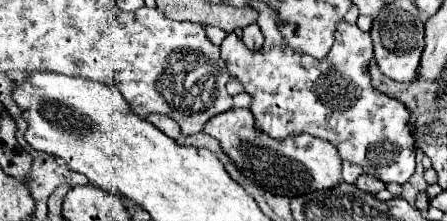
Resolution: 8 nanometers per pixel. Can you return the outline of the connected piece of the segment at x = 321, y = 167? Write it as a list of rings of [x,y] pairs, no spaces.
[[[231,108],[229,112],[213,116],[205,122],[203,132],[213,136],[221,144],[223,152],[241,170],[241,174],[265,192],[293,198],[303,196],[311,190],[331,190],[343,182],[341,158],[333,144],[317,140],[309,134],[289,136],[283,140],[261,136],[261,132],[253,128],[253,114],[245,108]]]

